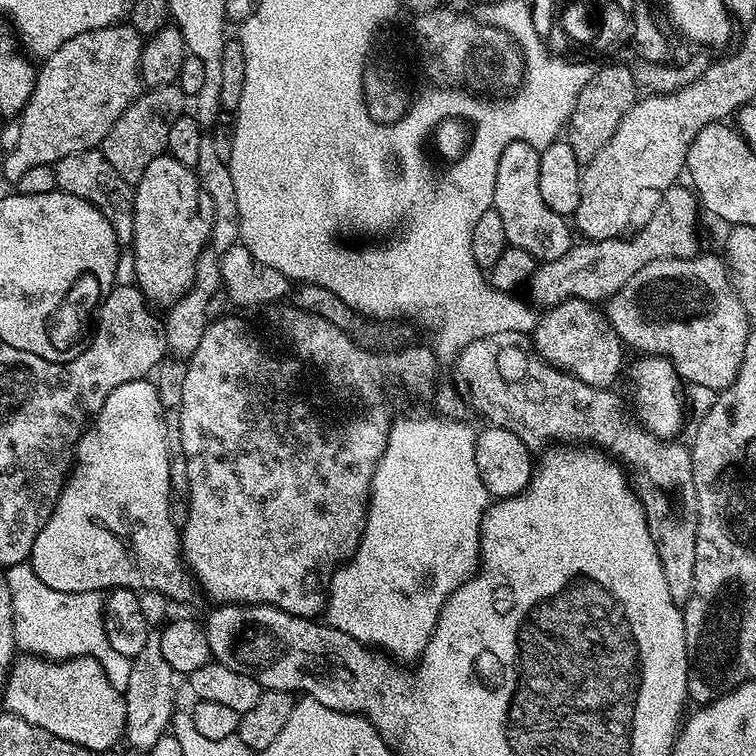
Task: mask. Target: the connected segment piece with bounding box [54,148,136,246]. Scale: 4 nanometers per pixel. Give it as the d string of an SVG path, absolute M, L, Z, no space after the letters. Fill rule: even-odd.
M91 148L82 150L78 154L66 154L66 158L59 160L54 167L57 189L66 194L74 194L78 198L90 202L94 207L101 208L104 211L104 217L108 219L114 230L117 241L124 246L131 245L134 234L134 198L136 194L133 185L128 184L126 178L122 178L122 174L118 174L118 170L114 170L114 166L110 166L110 162L106 162L103 151Z

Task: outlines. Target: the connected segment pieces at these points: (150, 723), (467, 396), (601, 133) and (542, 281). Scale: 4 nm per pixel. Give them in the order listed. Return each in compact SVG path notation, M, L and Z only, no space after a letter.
M158 630L149 631L141 653L131 659L130 670L124 685L126 702L125 739L131 746L147 752L152 749L158 738L164 736L171 727L172 717L176 713L176 680L173 667L162 653L161 634Z
M519 330L490 334L489 337L470 342L454 357L454 364L454 387L461 400L478 415L485 416L491 427L518 434L518 438L522 438L522 442L526 442L526 446L533 450L544 450L549 445L591 446L623 465L630 477L632 490L644 508L646 526L650 530L650 538L654 538L654 546L662 562L662 574L666 574L670 598L675 604L688 604L690 594L694 590L694 546L698 538L698 498L694 490L691 451L685 445L683 448L682 445L676 444L680 442L675 439L656 436L646 431L639 419L633 418L630 412L628 417L623 402L612 390L604 386L595 388L592 382L580 380L577 376L548 364L538 355L531 339Z
M608 64L597 67L596 73L583 86L581 93L576 96L576 105L572 116L566 125L566 139L581 162L587 162L598 154L598 150L608 141L610 134L622 122L632 105L638 99L638 85L633 69L623 68L620 64Z
M673 186L659 193L656 209L648 216L648 221L640 228L633 240L613 238L611 240L590 240L573 243L566 254L557 260L545 260L537 265L526 285L527 299L531 305L542 310L555 308L562 300L590 300L606 302L642 266L655 260L670 258L690 258L701 251L700 216L702 208L691 187Z

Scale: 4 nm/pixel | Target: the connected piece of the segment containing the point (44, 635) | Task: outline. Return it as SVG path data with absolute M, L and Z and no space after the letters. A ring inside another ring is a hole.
M28 562L10 566L6 575L17 649L46 660L69 659L68 648L82 650L86 656L96 656L96 648L110 649L110 638L106 638L104 629L104 596L101 593L50 590Z

